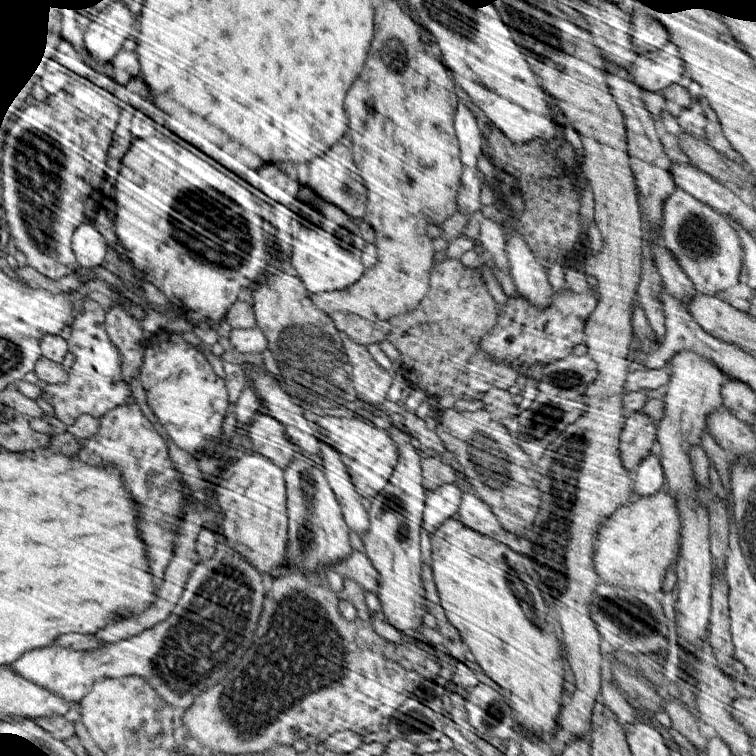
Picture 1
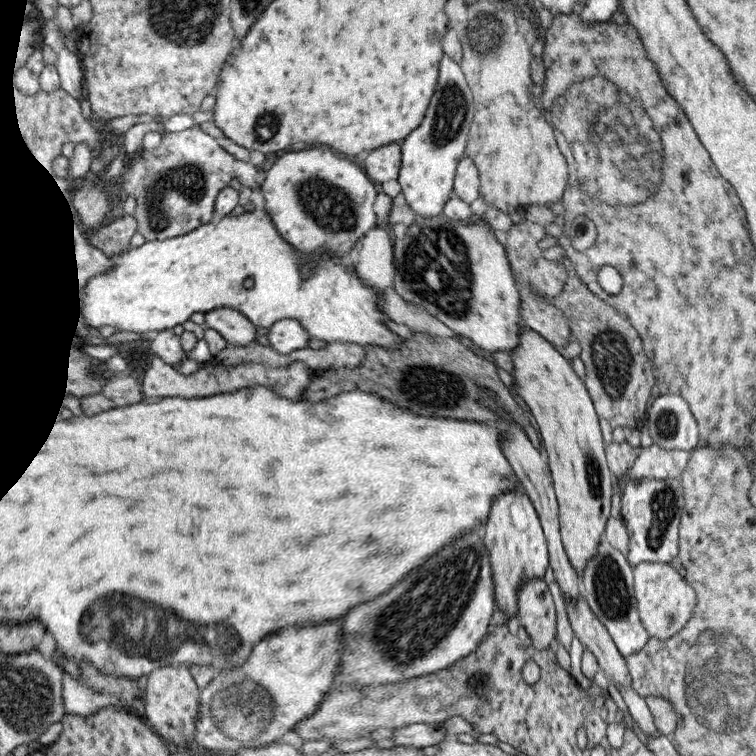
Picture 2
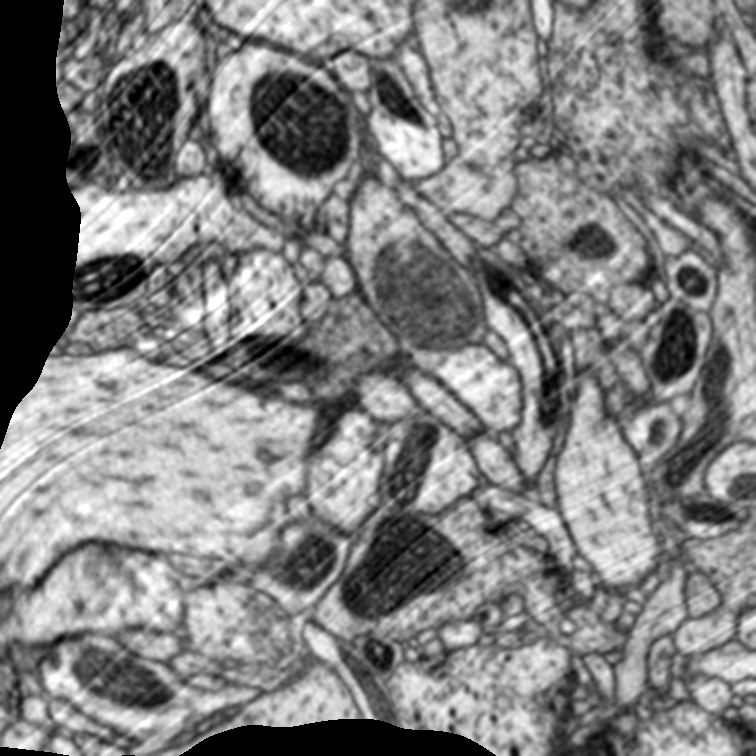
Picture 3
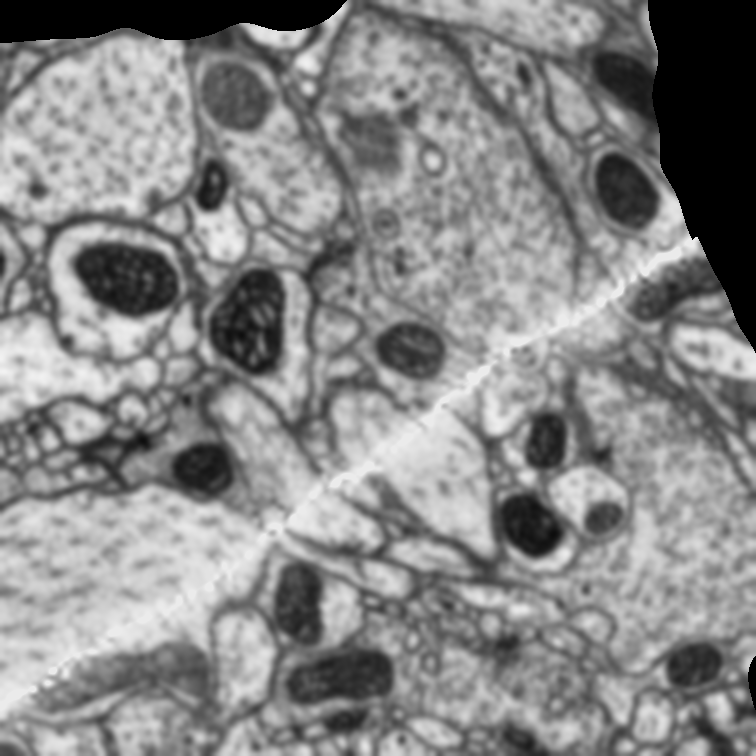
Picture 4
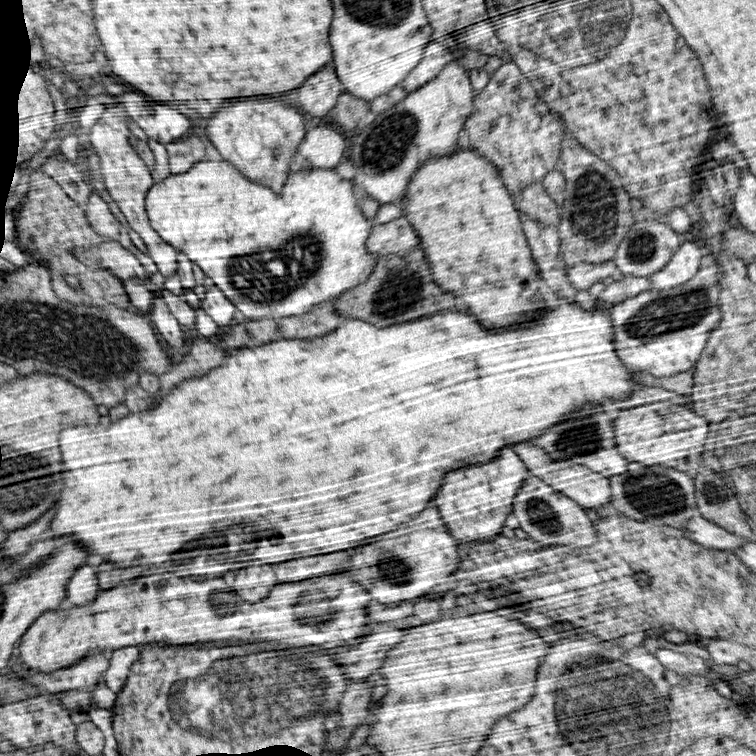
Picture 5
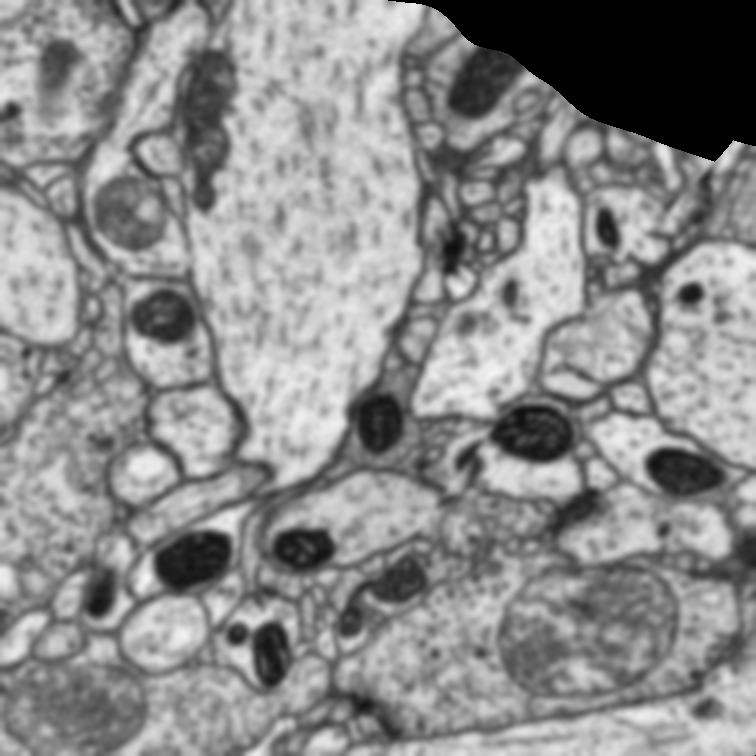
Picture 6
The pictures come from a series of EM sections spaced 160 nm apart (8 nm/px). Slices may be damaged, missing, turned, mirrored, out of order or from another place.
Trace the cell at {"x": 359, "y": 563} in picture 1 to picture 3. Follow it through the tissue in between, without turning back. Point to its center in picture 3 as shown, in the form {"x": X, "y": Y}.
{"x": 546, "y": 521}

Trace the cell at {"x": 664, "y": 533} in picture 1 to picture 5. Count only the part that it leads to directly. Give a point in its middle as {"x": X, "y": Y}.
{"x": 663, "y": 434}

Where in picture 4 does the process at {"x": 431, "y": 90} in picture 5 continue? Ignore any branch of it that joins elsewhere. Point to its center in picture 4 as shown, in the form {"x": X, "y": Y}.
{"x": 259, "y": 320}

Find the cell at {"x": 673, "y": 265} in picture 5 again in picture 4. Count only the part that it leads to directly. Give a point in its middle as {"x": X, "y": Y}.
{"x": 510, "y": 399}

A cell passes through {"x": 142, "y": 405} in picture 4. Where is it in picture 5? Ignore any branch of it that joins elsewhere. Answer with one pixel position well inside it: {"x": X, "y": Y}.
{"x": 219, "y": 309}

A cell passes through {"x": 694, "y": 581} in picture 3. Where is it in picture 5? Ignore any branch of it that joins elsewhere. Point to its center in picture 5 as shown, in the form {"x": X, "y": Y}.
{"x": 716, "y": 502}

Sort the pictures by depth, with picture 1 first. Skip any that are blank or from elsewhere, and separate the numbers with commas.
1, 3, 4, 2, 6, 5

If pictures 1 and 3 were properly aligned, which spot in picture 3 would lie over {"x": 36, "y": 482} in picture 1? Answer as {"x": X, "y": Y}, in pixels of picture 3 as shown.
{"x": 119, "y": 385}

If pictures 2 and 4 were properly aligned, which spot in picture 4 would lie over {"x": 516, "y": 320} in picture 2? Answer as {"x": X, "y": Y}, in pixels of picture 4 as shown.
{"x": 312, "y": 338}

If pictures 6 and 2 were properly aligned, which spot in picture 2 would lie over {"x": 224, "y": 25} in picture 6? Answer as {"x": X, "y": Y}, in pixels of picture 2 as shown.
{"x": 64, "y": 605}

